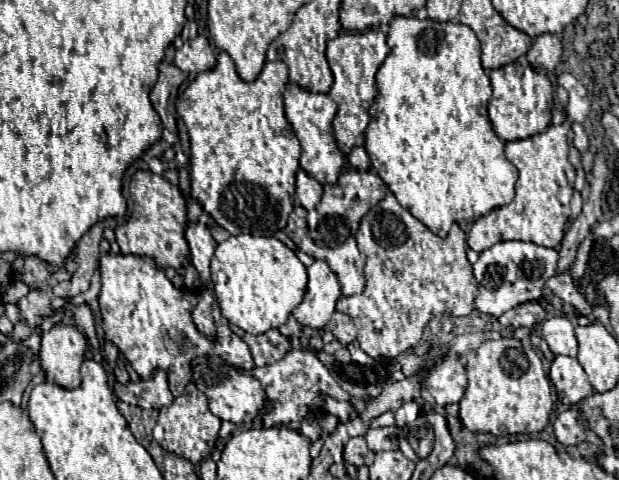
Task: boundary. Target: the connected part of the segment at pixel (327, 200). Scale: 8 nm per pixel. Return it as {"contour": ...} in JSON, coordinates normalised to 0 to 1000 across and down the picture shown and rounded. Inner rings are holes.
{"contour":[[[561,356],[551,360],[544,381],[538,385],[522,385],[522,410],[512,427],[515,444],[515,473],[512,481],[502,481],[502,469],[493,469],[493,444],[496,440],[473,440],[467,452],[467,465],[460,473],[464,494],[499,535],[525,544],[535,565],[548,577],[551,606],[554,615],[574,615],[586,606],[590,581],[586,581],[586,552],[590,544],[583,540],[583,527],[577,519],[574,485],[580,477],[583,452],[606,431],[619,406],[625,402],[625,385],[616,377],[616,369],[606,356]]]}

